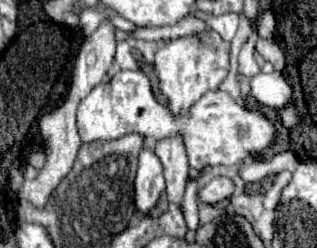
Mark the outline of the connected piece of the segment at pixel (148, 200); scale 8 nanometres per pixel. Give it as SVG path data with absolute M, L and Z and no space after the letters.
M151 147L139 153L139 167L135 175L135 205L139 213L149 213L165 189L163 165Z

